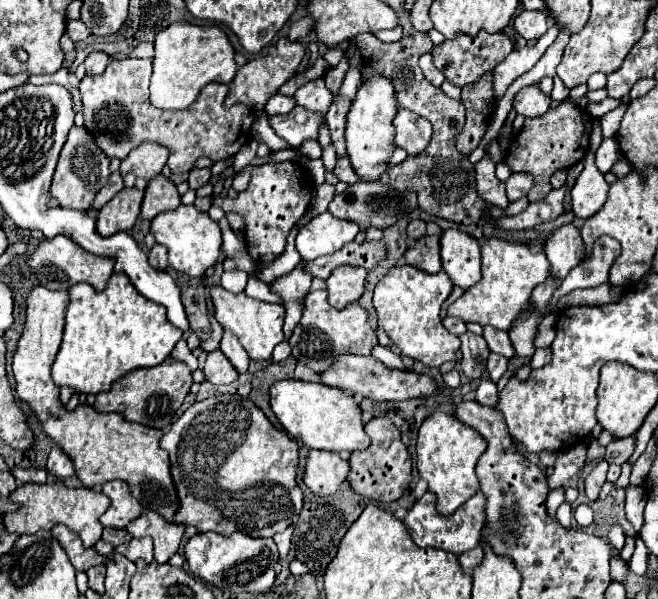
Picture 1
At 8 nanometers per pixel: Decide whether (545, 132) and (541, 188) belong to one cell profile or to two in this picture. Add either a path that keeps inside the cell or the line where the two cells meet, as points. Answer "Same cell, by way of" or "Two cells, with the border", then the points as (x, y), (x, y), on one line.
Same cell, by way of (545, 160)

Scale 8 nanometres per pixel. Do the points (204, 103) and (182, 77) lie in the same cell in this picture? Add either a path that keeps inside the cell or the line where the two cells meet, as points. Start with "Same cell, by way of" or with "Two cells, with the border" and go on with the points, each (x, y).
Two cells, with the border (156, 108), (166, 111), (184, 110), (195, 101), (199, 92), (207, 84), (218, 82), (228, 85)

